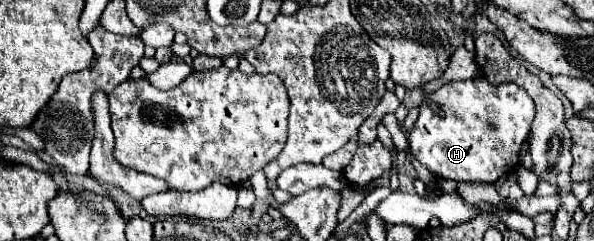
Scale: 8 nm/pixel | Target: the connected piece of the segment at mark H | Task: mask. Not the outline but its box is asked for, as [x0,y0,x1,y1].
[410,78,534,184]

